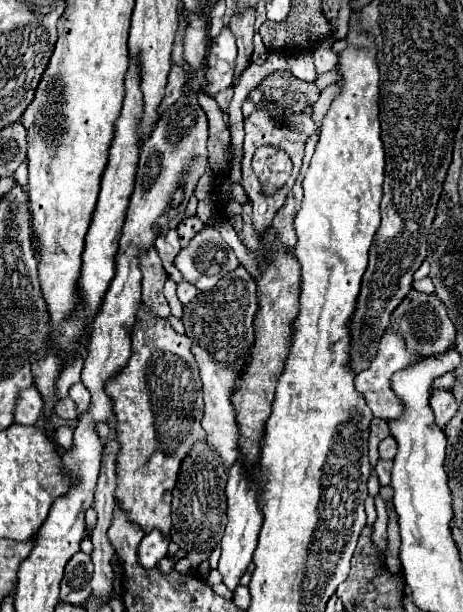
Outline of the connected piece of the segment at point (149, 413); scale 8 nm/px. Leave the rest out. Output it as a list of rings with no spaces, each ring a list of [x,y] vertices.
[[[142,304],[138,310],[138,322],[132,332],[132,356],[128,366],[106,384],[108,396],[114,400],[114,414],[118,420],[118,488],[116,502],[128,512],[128,518],[136,522],[146,534],[154,528],[170,532],[170,500],[178,480],[178,468],[184,456],[190,454],[198,440],[206,440],[206,432],[200,426],[202,420],[202,380],[198,376],[198,364],[190,352],[192,344],[186,334],[178,334],[166,318],[158,318]]]

